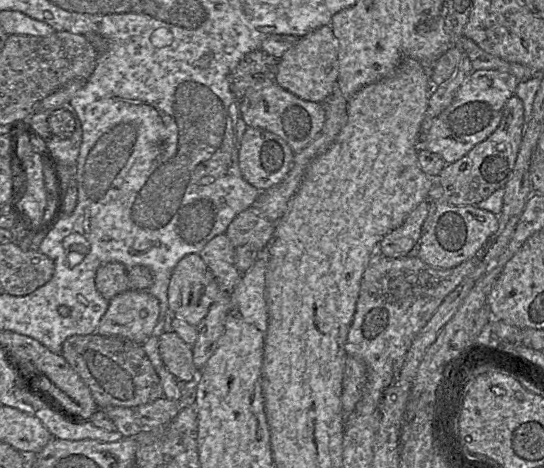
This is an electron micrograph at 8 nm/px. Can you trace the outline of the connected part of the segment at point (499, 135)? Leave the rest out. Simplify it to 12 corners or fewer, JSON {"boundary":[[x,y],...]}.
{"boundary":[[514,94],[496,130],[436,182],[454,206],[476,205],[512,175],[524,131]]}

